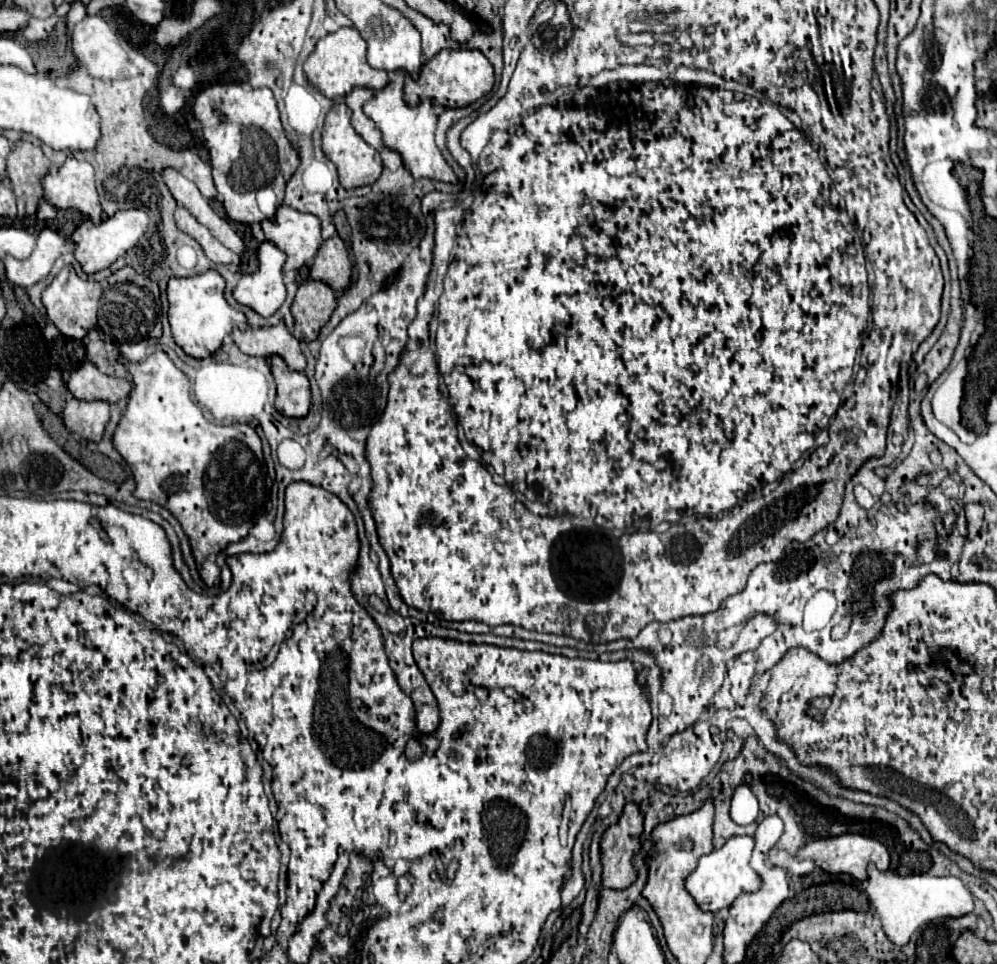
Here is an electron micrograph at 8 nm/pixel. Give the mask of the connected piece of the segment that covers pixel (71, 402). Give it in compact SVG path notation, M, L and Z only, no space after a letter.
M68 398L62 420L66 428L84 440L98 442L102 438L104 426L110 420L110 406L106 402L82 402L76 398Z

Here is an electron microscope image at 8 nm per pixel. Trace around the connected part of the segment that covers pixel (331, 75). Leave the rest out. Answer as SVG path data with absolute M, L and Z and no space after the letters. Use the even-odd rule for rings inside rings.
M340 28L318 40L314 52L304 62L304 72L312 86L316 86L326 98L346 96L352 88L380 90L388 84L388 74L384 70L374 70L366 62L366 42L356 28Z

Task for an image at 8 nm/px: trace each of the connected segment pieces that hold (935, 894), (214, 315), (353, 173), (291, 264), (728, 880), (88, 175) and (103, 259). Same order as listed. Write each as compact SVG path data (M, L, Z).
M870 864L866 894L882 922L884 934L896 946L906 946L918 928L938 918L962 918L974 912L974 898L970 890L954 876L898 876L894 872L880 872L874 864Z
M206 270L204 274L192 278L172 278L168 282L168 320L172 326L172 336L176 344L192 358L208 358L220 346L226 334L234 326L248 326L242 312L228 306L224 300L224 280L216 270Z
M334 104L332 110L326 114L324 132L322 132L322 150L324 150L326 158L330 162L334 162L334 166L338 168L340 184L346 190L374 184L380 178L380 174L382 174L382 158L380 158L380 152L374 150L372 146L368 146L362 140L362 136L354 132L354 128L350 124L350 110L346 108L346 104Z
M280 206L274 220L264 220L262 230L268 242L276 244L288 258L284 272L310 264L320 248L320 220L312 214Z
M734 836L728 838L722 848L716 848L700 858L696 870L686 878L686 890L700 910L718 912L722 908L728 908L740 894L756 892L760 888L758 874L750 868L752 848L754 848L752 836Z
M68 154L62 168L54 174L46 174L42 180L44 198L62 210L78 210L82 214L92 214L98 206L98 192L94 182L94 170L88 162L76 160Z
M122 210L100 224L92 224L90 220L84 220L72 234L72 240L76 244L74 256L86 274L94 274L98 270L108 268L112 262L124 256L126 250L130 250L140 240L146 228L148 228L148 216L142 210Z

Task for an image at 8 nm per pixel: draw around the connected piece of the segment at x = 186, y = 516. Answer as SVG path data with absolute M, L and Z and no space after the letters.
M154 352L136 364L126 362L126 370L132 374L132 392L128 396L128 408L114 430L112 444L132 468L136 480L134 496L152 500L170 510L188 536L202 580L208 586L216 586L220 582L216 556L228 544L246 538L256 520L270 512L272 496L268 490L272 490L274 482L268 476L266 462L262 458L262 442L248 424L218 426L208 422L190 398L190 382L186 374L172 364L166 352Z

